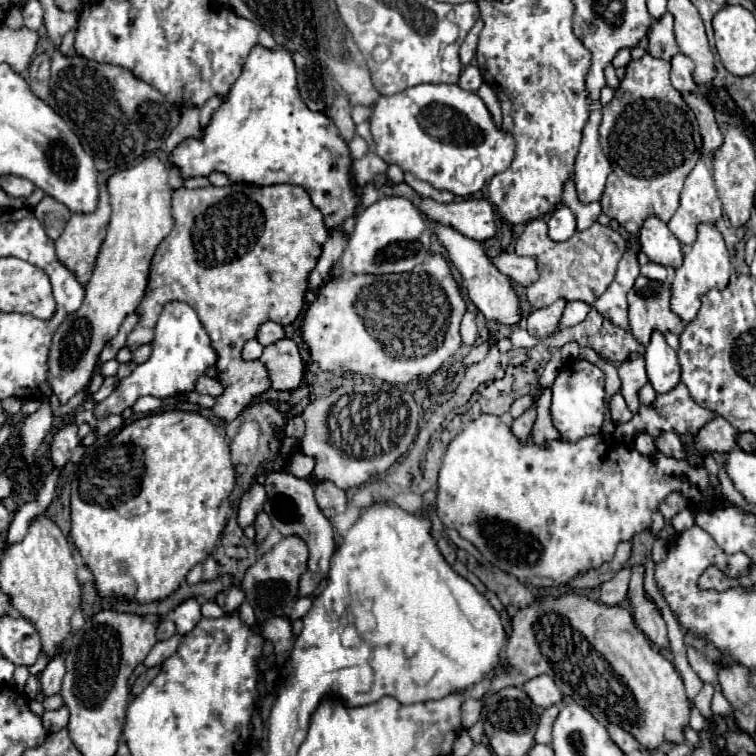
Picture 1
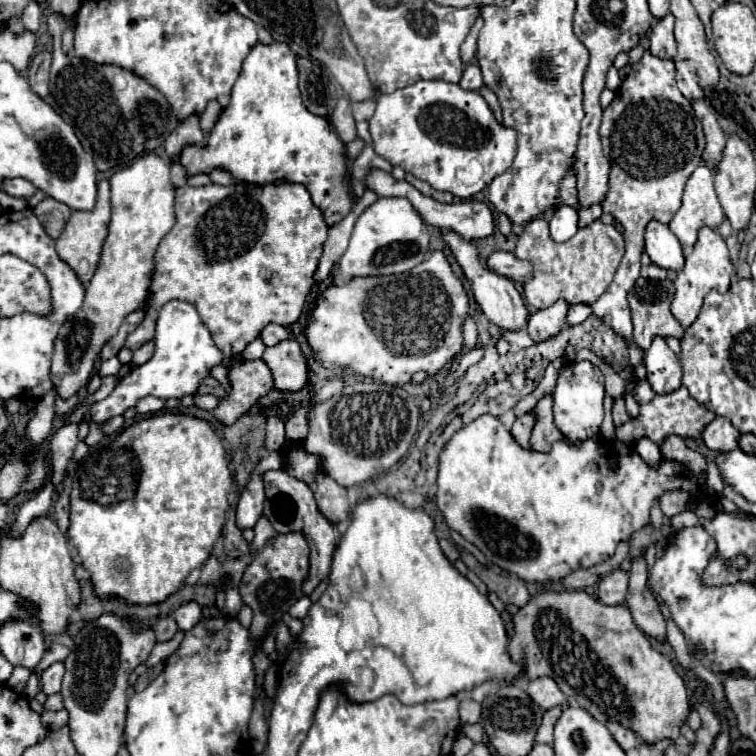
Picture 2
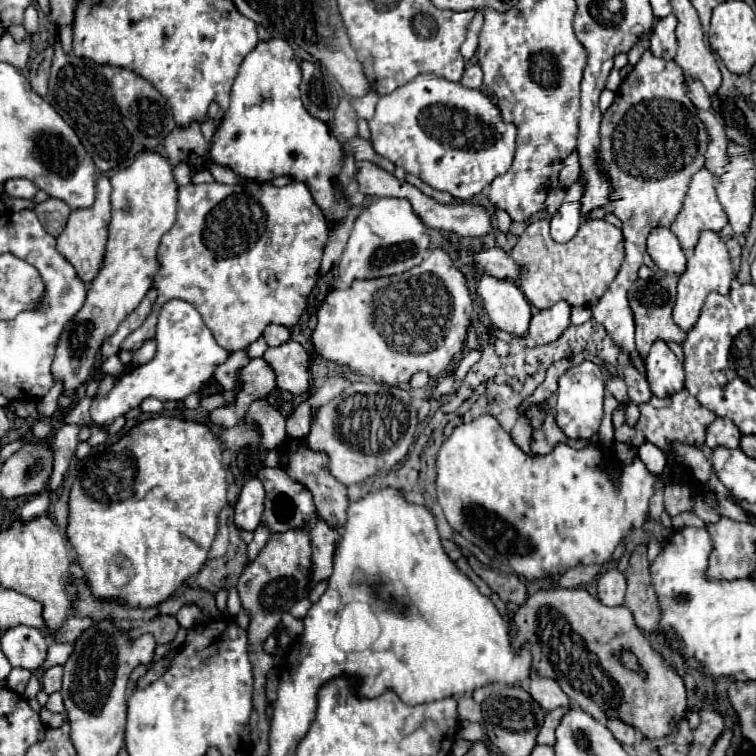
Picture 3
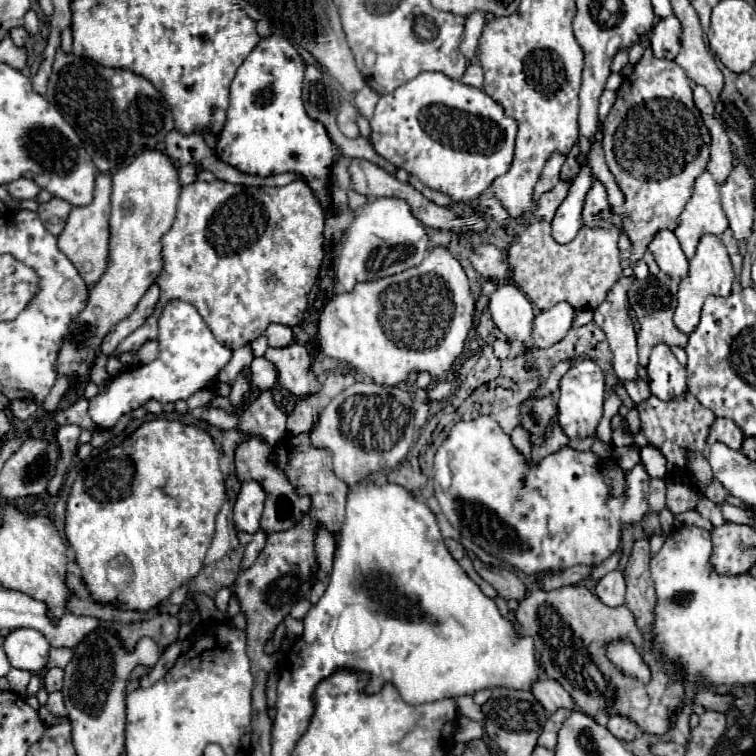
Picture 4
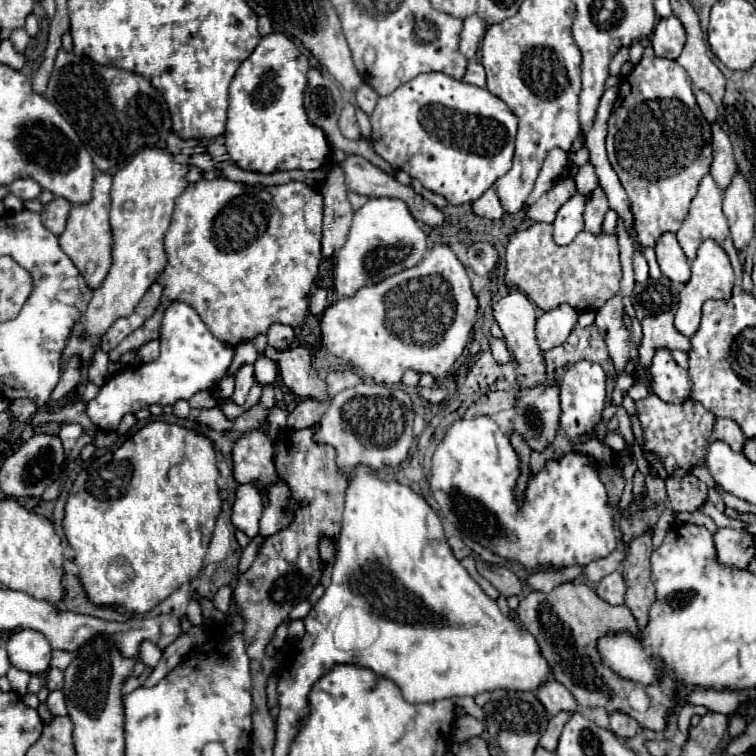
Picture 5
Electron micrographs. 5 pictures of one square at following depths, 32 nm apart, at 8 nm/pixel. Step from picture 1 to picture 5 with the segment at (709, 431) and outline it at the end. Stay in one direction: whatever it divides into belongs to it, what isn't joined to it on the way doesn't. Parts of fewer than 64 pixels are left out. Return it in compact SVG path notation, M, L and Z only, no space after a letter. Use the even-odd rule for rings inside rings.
M718 418L714 422L714 428L712 428L712 434L710 434L710 442L714 440L722 440L726 442L734 452L740 452L744 442L746 442L746 436L742 434L740 426L734 422L734 420L726 420L726 418Z

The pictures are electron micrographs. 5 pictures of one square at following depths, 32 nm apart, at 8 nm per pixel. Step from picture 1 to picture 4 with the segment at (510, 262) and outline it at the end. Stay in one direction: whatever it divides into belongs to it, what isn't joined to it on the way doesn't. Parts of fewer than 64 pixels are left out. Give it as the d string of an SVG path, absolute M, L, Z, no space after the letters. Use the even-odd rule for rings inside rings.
M482 244L482 246L474 248L470 252L470 262L482 278L506 280L512 276L512 266L510 266L506 254L502 254L502 250L498 250L496 246L490 246L490 244Z

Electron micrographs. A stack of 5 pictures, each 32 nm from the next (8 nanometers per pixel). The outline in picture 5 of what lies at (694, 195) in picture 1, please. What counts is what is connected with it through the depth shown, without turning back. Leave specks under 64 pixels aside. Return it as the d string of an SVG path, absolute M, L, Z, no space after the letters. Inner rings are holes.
M706 174L700 180L696 198L692 198L688 214L680 230L676 232L676 238L688 260L692 260L696 256L702 238L714 238L722 242L726 234L728 234L728 220L722 212L722 190L716 186L714 178Z

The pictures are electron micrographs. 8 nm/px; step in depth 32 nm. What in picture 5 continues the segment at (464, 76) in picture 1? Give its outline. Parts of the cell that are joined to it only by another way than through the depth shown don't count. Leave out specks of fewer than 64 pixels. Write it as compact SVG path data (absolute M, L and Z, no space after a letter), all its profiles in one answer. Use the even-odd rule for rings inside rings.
M470 60L468 62L468 68L466 68L466 74L464 74L462 80L468 82L468 84L474 84L474 86L484 86L486 84L484 66L478 60Z

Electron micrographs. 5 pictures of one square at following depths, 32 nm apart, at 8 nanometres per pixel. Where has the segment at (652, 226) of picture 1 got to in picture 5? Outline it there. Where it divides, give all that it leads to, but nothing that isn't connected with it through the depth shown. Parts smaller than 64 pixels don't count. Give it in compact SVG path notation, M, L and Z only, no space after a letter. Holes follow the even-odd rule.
M662 234L654 244L654 252L662 274L666 274L670 280L686 282L690 278L688 258L684 256L674 234Z

